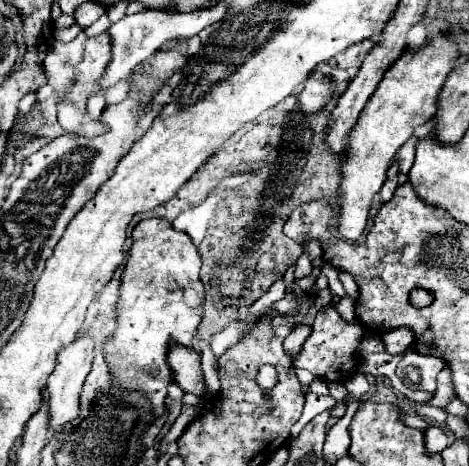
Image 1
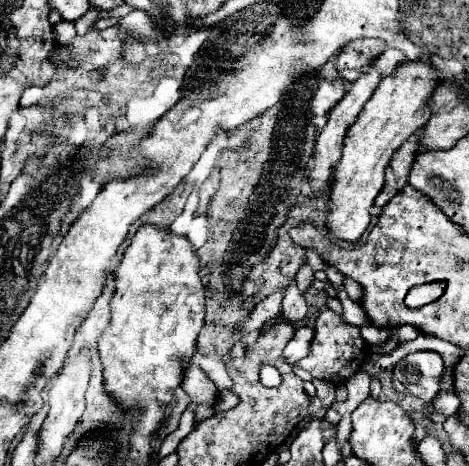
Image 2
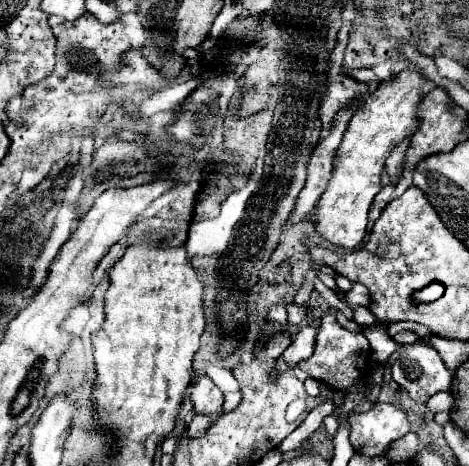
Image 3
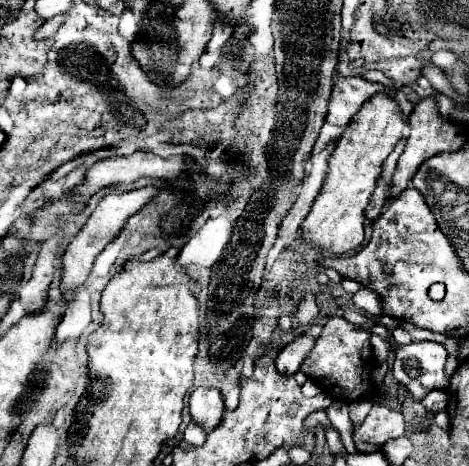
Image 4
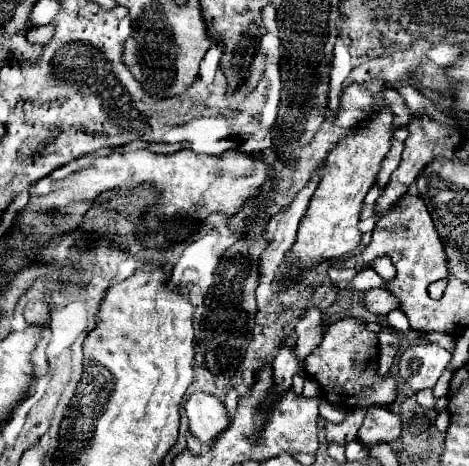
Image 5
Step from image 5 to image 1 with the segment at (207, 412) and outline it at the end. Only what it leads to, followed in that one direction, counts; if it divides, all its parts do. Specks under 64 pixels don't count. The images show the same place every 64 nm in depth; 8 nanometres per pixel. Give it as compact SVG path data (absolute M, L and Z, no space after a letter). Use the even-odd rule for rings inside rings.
M172 344L168 350L168 366L174 374L174 382L184 392L194 392L194 394L204 392L204 374L200 368L200 354L194 348Z

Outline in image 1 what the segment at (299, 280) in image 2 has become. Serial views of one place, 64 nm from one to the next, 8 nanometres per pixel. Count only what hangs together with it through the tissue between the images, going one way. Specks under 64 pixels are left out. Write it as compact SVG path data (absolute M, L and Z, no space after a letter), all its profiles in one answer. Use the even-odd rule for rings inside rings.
M304 240L302 242L302 256L298 258L298 262L296 262L296 278L302 278L302 276L308 276L310 274L310 270L312 270L312 262L310 262L310 256L308 256L308 250L306 250L306 244L308 244L308 240Z

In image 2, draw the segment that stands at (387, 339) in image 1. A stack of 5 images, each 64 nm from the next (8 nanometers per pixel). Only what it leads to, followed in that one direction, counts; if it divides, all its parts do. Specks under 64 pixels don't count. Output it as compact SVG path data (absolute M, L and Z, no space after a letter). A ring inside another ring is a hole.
M398 326L398 328L392 328L390 330L390 338L398 338L398 344L404 344L404 342L410 342L414 338L418 338L418 330L414 326Z

